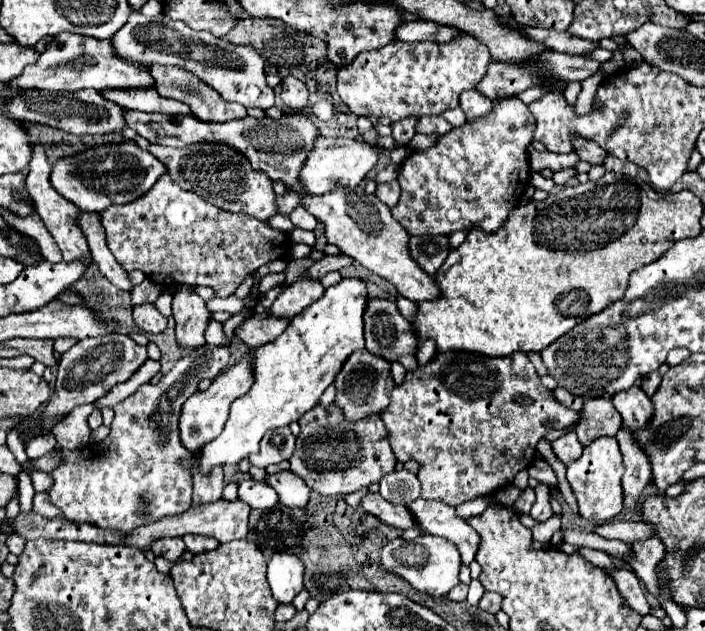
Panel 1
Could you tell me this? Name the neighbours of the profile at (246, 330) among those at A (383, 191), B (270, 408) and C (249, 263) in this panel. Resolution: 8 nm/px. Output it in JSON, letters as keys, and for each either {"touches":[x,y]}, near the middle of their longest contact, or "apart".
{"A":"apart","B":{"touches":[274,338]},"C":"apart"}

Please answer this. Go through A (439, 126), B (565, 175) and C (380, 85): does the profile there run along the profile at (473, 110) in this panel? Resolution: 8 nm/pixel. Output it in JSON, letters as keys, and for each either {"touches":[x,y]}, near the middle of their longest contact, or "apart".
{"A":"apart","B":"apart","C":{"touches":[462,92]}}

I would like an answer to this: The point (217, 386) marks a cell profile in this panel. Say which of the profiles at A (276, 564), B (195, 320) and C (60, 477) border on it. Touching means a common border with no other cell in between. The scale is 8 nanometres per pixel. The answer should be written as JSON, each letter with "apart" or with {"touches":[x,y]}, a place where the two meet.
{"A":"apart","B":"apart","C":{"touches":[178,424]}}

